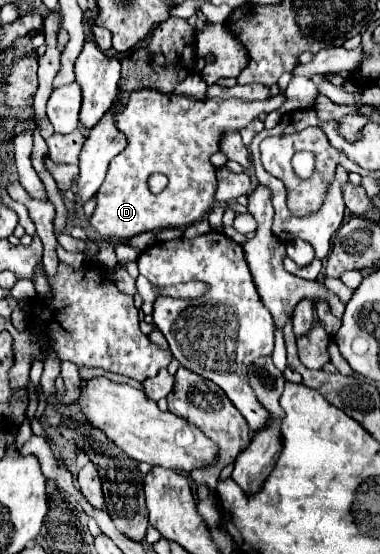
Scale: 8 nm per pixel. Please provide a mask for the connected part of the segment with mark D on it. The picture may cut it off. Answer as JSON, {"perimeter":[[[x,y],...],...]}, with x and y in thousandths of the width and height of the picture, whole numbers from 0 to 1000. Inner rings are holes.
{"perimeter":[[[361,162],[339,173],[334,191],[308,202],[308,231],[334,245],[339,260],[334,267],[303,282],[287,296],[282,321],[271,336],[255,347],[255,375],[239,390],[239,408],[266,430],[292,433],[334,433],[345,426],[361,426],[371,419],[403,419],[429,412],[487,412],[518,397],[529,397],[561,372],[561,339],[566,339],[566,300],[550,292],[555,278],[576,271],[582,242],[592,238],[629,238],[645,231],[666,213],[676,213],[687,202],[718,202],[739,195],[750,184],[750,173],[718,173],[708,181],[508,181],[487,173],[461,170],[424,170],[413,162]],[[403,310],[424,310],[445,321],[445,332],[429,347],[403,350],[392,343],[387,321]]]}

